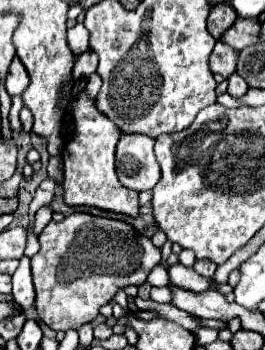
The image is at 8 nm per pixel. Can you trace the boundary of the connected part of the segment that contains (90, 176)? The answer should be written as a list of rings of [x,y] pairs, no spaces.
[[[82,92],[72,102],[72,116],[74,116],[74,138],[66,144],[62,152],[64,160],[64,202],[68,206],[94,206],[106,212],[138,216],[140,204],[138,194],[130,188],[124,188],[118,182],[116,166],[114,166],[114,150],[122,136],[122,132],[108,120],[104,114],[96,110],[96,104],[86,98]]]

